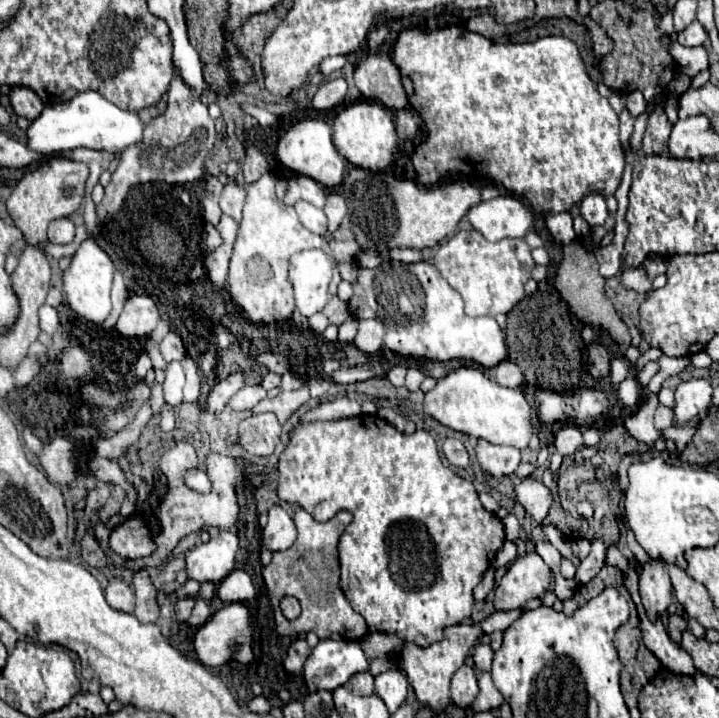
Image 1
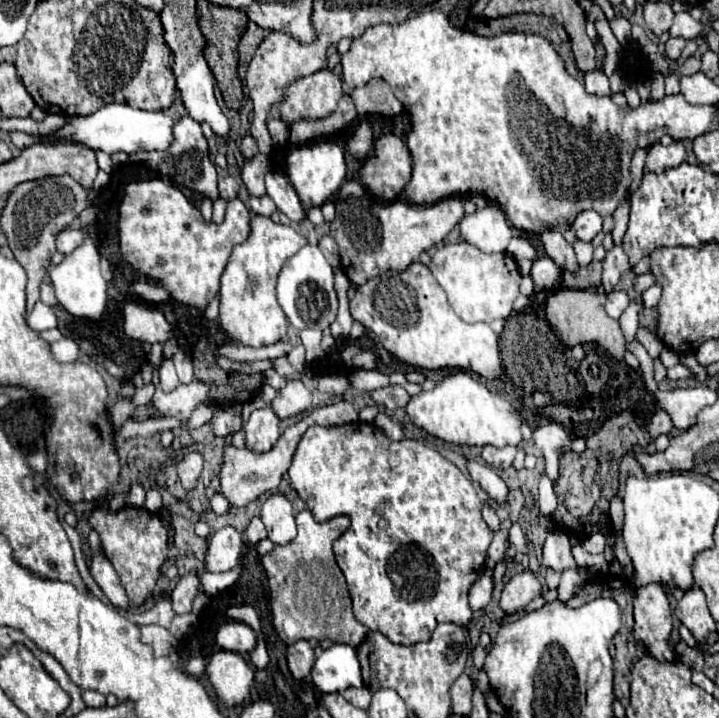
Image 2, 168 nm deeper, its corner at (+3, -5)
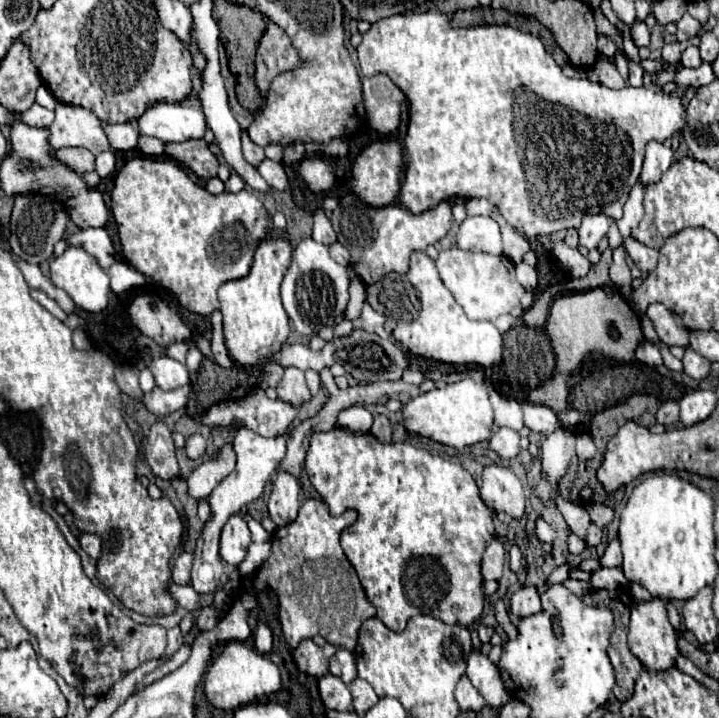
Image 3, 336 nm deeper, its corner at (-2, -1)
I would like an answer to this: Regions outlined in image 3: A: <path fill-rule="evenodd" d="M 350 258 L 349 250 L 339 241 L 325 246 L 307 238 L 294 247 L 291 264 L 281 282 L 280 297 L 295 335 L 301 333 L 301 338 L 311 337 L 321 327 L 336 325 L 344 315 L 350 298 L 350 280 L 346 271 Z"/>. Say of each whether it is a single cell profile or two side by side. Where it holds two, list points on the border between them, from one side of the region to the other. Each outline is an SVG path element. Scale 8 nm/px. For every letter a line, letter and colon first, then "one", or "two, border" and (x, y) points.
A: two, border (328, 246), (329, 255), (345, 266)

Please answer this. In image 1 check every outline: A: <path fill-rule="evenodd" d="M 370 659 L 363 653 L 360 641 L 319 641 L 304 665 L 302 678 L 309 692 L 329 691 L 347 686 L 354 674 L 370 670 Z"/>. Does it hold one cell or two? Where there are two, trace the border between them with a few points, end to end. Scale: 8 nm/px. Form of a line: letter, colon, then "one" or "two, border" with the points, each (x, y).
A: one

